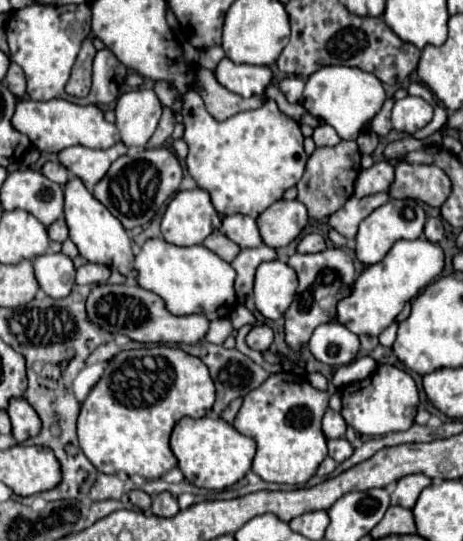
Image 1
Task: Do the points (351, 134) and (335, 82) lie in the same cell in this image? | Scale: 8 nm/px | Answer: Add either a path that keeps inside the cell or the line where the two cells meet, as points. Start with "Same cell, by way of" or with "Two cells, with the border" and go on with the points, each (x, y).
Same cell, by way of (345, 108)

